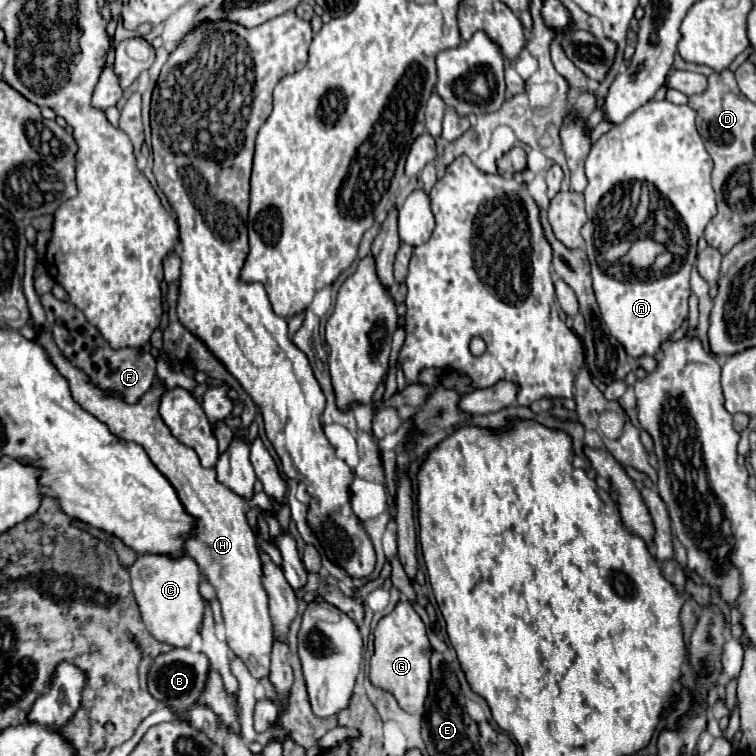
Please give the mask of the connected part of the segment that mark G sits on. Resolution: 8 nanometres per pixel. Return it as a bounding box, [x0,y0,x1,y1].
[370,600,432,712]

